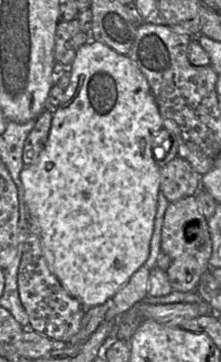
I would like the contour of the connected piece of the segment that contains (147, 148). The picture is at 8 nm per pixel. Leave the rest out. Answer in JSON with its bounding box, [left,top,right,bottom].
[20,39,163,309]

